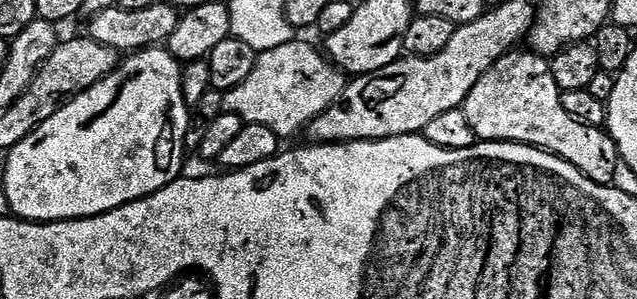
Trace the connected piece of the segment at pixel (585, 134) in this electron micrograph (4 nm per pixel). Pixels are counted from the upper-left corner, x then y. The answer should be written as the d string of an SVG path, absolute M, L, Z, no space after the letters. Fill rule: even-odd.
M508 52L503 57L491 65L489 72L473 84L469 96L464 100L461 109L469 120L473 128L476 139L484 142L519 142L523 146L535 146L539 150L548 150L551 154L556 154L561 160L573 164L589 180L593 180L602 186L610 186L614 183L615 172L621 164L619 149L615 146L615 141L611 139L606 129L595 126L586 126L583 122L578 122L569 111L563 107L561 91L557 80L553 80L551 63L542 54L526 52Z

